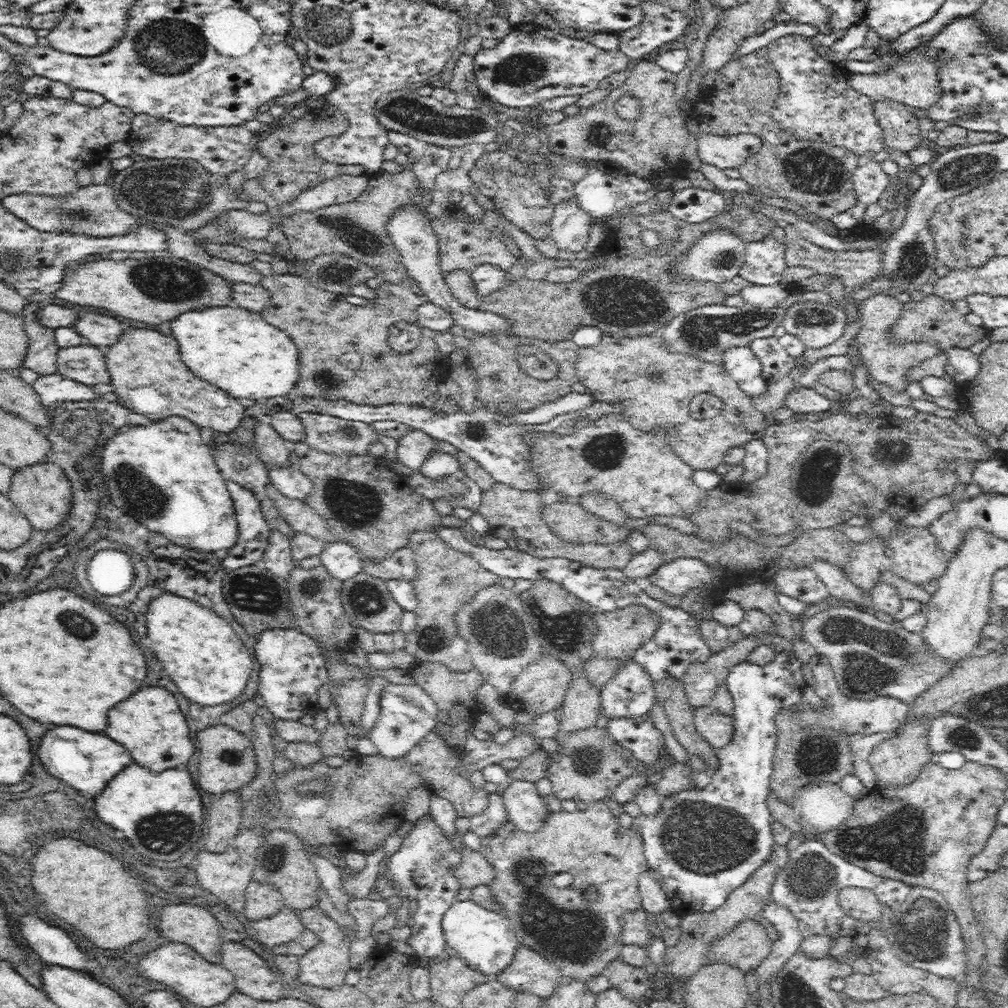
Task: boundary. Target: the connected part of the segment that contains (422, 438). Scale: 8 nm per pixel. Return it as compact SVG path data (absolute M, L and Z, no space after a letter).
M409 428L408 432L396 438L398 446L396 446L396 458L398 462L402 462L404 466L416 470L422 460L426 458L426 454L434 448L438 448L431 436L424 431Z

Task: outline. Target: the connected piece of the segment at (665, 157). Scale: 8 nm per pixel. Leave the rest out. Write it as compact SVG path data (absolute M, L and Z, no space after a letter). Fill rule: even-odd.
M644 59L631 63L628 78L622 86L610 91L604 100L591 107L580 107L578 114L568 115L560 123L542 126L548 139L546 149L564 157L604 160L655 185L665 177L676 179L685 176L687 167L684 165L683 151L692 135L685 127L683 112L676 96L676 79L674 73L660 69L654 62ZM628 94L639 98L643 106L641 117L636 122L620 119L615 111L616 101L621 95Z

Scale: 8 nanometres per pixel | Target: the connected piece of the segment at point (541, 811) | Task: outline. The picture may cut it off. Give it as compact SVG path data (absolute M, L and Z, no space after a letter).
M512 779L502 793L507 818L518 828L534 832L544 822L549 807L539 795L534 783Z

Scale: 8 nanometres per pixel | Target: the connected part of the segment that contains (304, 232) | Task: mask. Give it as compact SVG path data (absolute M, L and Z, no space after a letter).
M411 166L396 173L378 170L369 176L366 190L356 200L282 214L279 224L289 240L290 252L300 261L309 262L322 255L342 255L368 264L378 271L385 282L414 282L413 278L408 277L398 250L389 238L389 224L394 215L404 210L418 211L418 215L426 214L425 208L430 206L432 199L432 189L421 184Z

